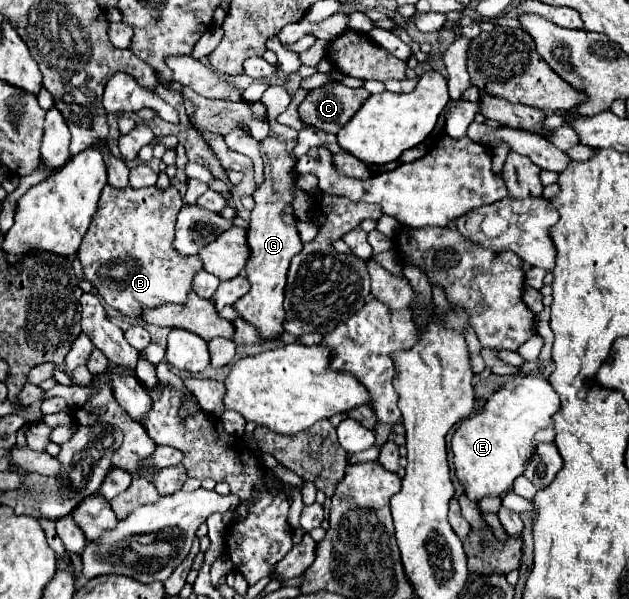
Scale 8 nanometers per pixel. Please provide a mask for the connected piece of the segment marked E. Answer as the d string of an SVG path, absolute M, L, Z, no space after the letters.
M517 374L491 394L481 412L461 420L453 438L455 476L469 500L479 502L487 494L505 496L513 480L525 472L539 442L553 442L553 414L559 410L559 396L543 374Z

